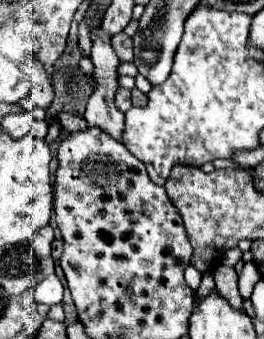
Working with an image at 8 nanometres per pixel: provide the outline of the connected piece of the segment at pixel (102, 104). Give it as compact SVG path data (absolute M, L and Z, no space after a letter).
M96 26L94 28L94 34L92 34L92 50L90 50L90 60L94 64L94 92L90 94L88 98L88 104L86 104L86 114L84 118L88 120L90 126L98 126L102 128L108 136L112 136L114 140L122 142L122 130L124 130L124 114L114 106L114 94L116 94L116 88L118 88L118 56L110 44L110 36L108 34L102 34L102 26Z

